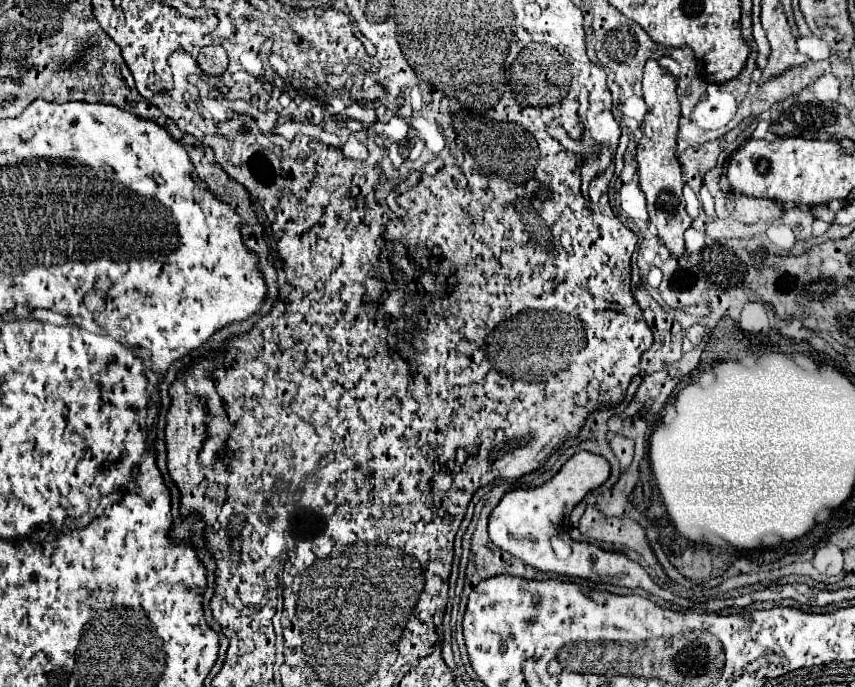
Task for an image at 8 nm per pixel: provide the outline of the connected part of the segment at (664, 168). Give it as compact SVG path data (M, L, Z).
M648 60L644 68L644 100L648 112L642 120L642 140L636 150L640 188L648 200L650 222L656 226L660 240L668 246L672 256L680 258L684 254L684 232L690 228L692 218L684 210L682 200L682 170L676 156L676 134L678 134L678 118L680 118L680 102L676 96L676 76L668 70L660 68L656 60Z

